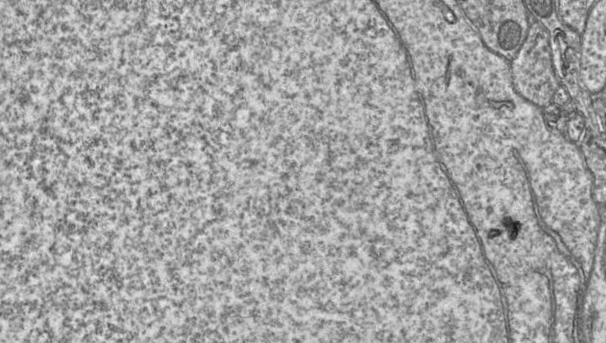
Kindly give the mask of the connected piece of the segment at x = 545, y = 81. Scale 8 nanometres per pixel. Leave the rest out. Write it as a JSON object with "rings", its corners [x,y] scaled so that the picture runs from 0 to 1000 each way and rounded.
{"rings":[[[876,58],[870,105],[851,163],[842,178],[845,245],[850,265],[880,306],[896,315],[911,300],[911,286],[924,248],[914,210],[906,102],[901,85],[886,64]]]}

